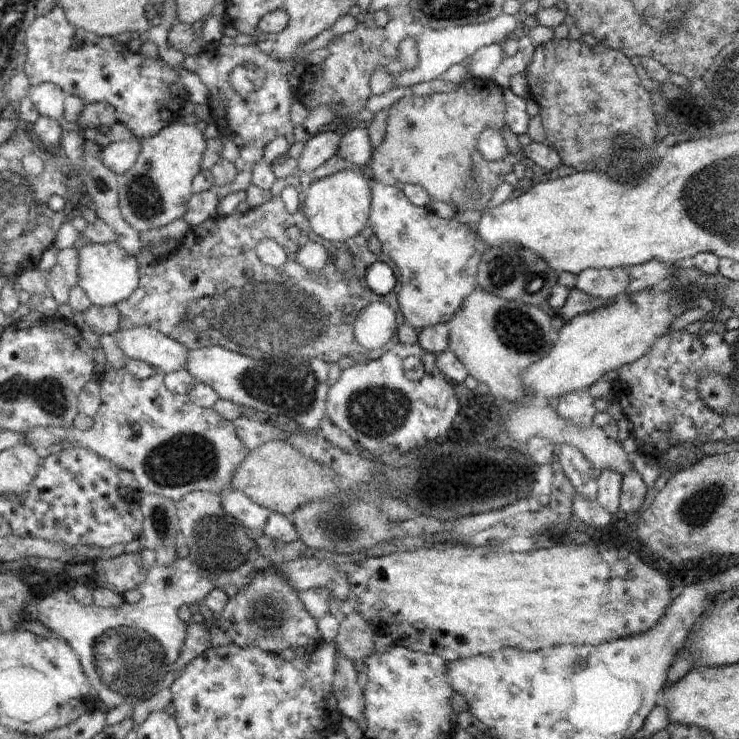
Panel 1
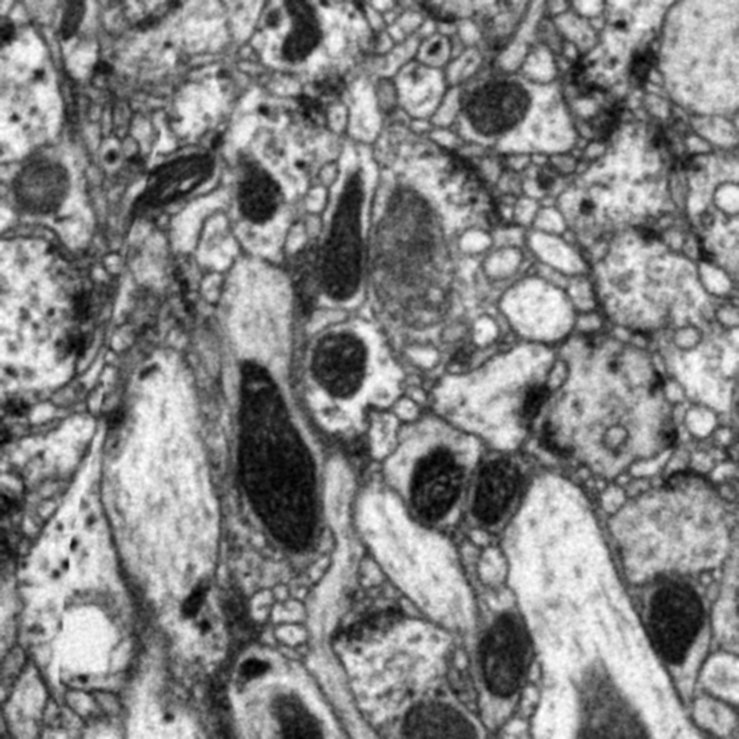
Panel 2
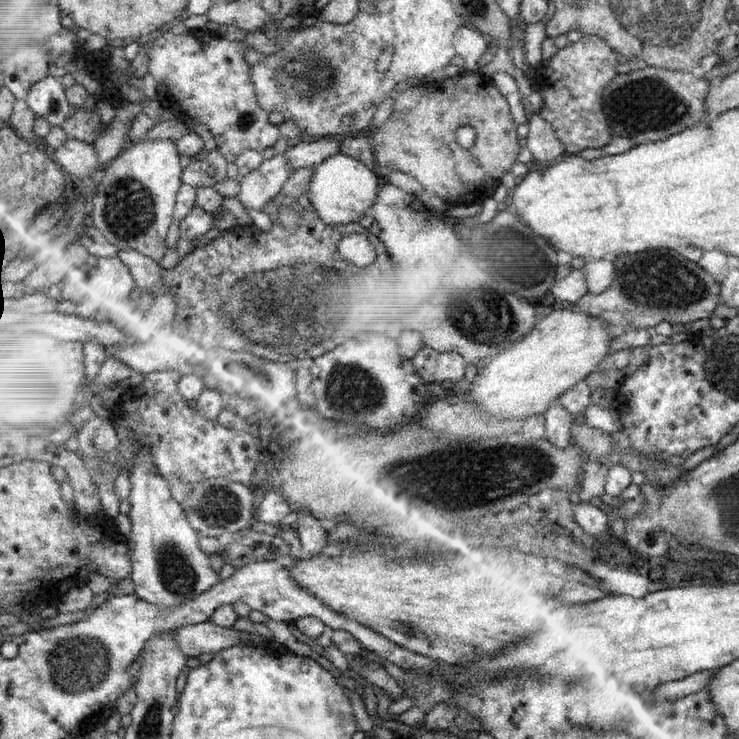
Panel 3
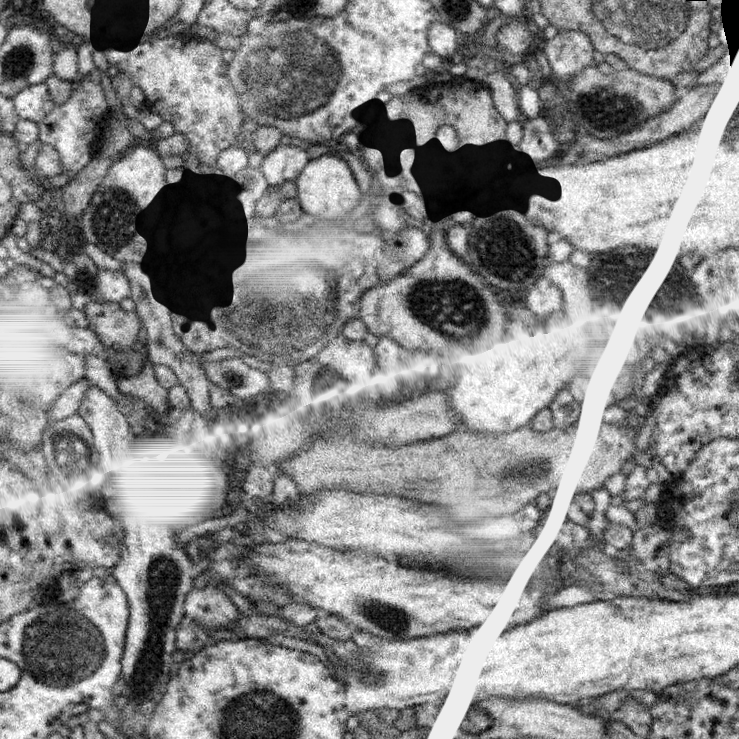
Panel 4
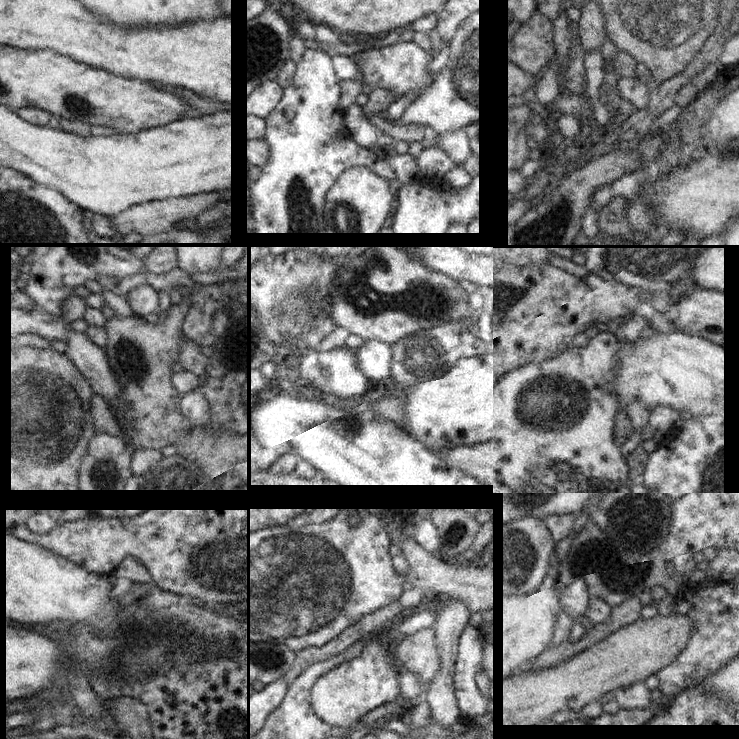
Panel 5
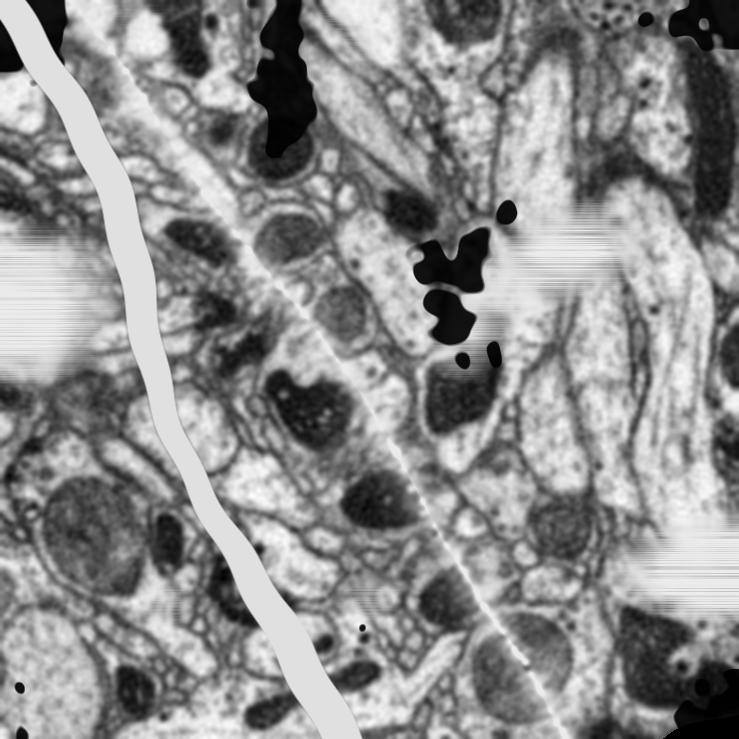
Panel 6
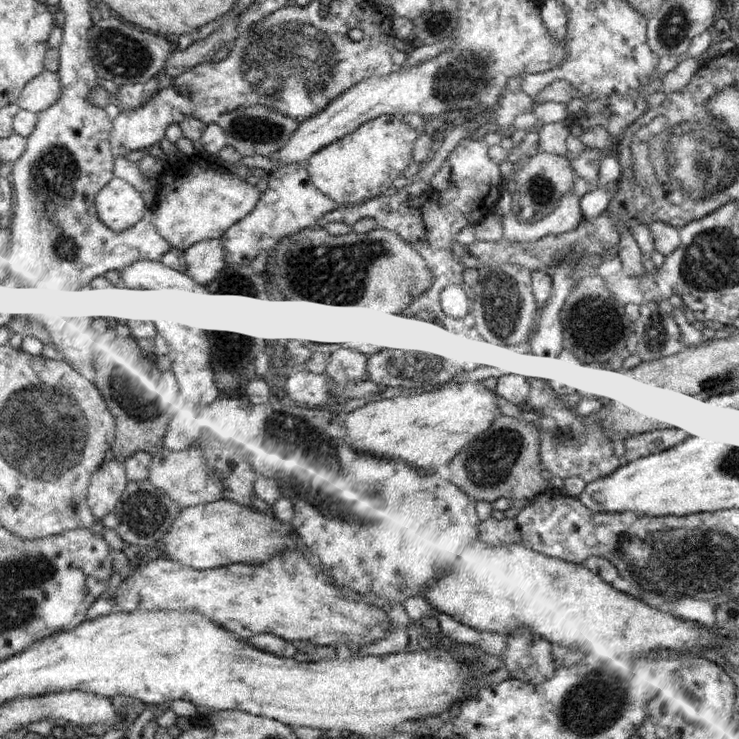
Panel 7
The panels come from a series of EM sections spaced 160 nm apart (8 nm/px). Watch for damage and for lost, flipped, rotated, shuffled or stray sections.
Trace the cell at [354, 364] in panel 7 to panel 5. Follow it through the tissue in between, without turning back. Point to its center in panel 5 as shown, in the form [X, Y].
[376, 357]

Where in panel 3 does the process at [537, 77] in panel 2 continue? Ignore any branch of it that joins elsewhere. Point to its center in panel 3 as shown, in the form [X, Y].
[80, 159]

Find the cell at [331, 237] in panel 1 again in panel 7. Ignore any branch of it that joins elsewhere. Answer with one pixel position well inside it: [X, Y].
[352, 171]

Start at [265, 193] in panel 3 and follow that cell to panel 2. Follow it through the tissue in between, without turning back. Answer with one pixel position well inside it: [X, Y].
[550, 249]

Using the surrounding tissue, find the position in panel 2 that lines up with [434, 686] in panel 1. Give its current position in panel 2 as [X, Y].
[65, 493]

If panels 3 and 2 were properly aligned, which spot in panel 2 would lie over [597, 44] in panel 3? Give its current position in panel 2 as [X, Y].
[725, 540]

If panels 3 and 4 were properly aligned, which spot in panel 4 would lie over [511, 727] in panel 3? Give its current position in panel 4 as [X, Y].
[520, 724]

